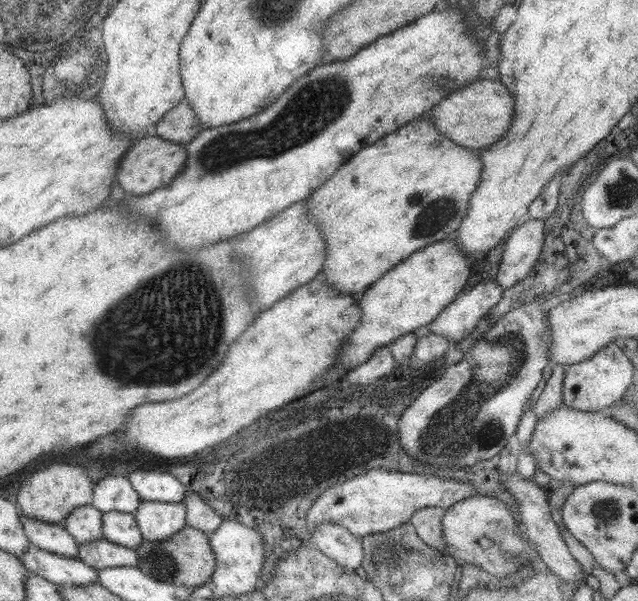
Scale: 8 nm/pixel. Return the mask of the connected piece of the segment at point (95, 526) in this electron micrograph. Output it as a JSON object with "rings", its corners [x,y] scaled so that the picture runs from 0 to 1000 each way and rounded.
{"rings":[[[147,839],[129,842],[116,849],[99,874],[124,905],[150,902],[165,894],[163,857]]]}

